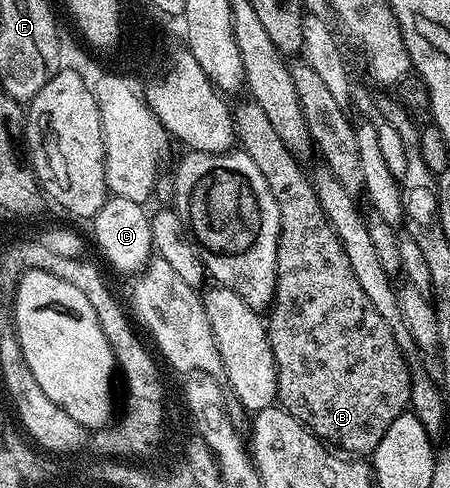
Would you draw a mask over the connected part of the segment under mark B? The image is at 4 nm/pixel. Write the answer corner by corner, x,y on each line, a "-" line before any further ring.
245,100
234,106
232,123
236,129
239,149
247,152
250,160
258,164
274,200
278,204
280,235
276,253
276,295
266,314
268,339
274,352
276,365
276,396
290,416
308,427
321,442
352,456
371,455
372,449
382,440
390,424
399,414
409,409
408,396
413,377
408,374
409,359
398,348
394,332
378,316
366,292
350,272
350,260
342,252
342,244
318,204
311,177
300,167
301,159
278,136
266,112
257,102

